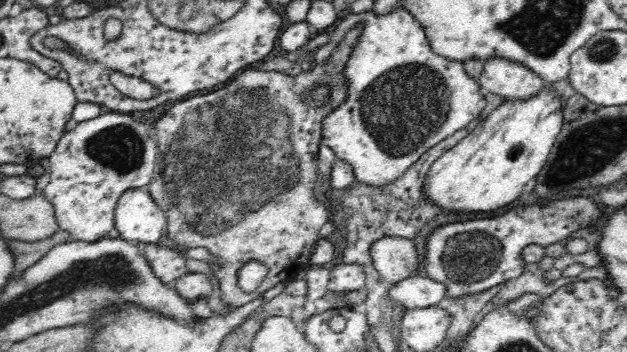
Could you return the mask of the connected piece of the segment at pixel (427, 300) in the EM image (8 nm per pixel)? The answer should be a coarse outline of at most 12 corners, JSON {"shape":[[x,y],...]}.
{"shape":[[409,276],[388,285],[394,304],[407,310],[435,306],[445,286]]}

